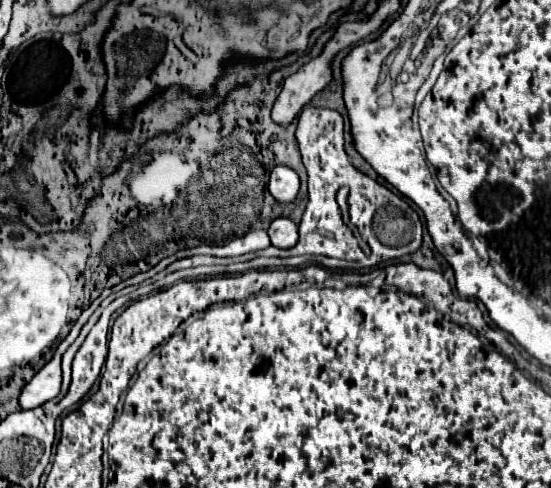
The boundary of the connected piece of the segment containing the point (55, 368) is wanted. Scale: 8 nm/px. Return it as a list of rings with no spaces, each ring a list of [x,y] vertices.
[[[77,321],[73,325],[73,329],[69,331],[69,335],[57,345],[53,359],[23,387],[21,397],[19,397],[19,403],[23,409],[35,409],[35,407],[43,405],[45,401],[59,395],[59,391],[61,391],[61,357],[69,349],[69,345],[77,339],[79,331],[81,331],[81,321]]]

